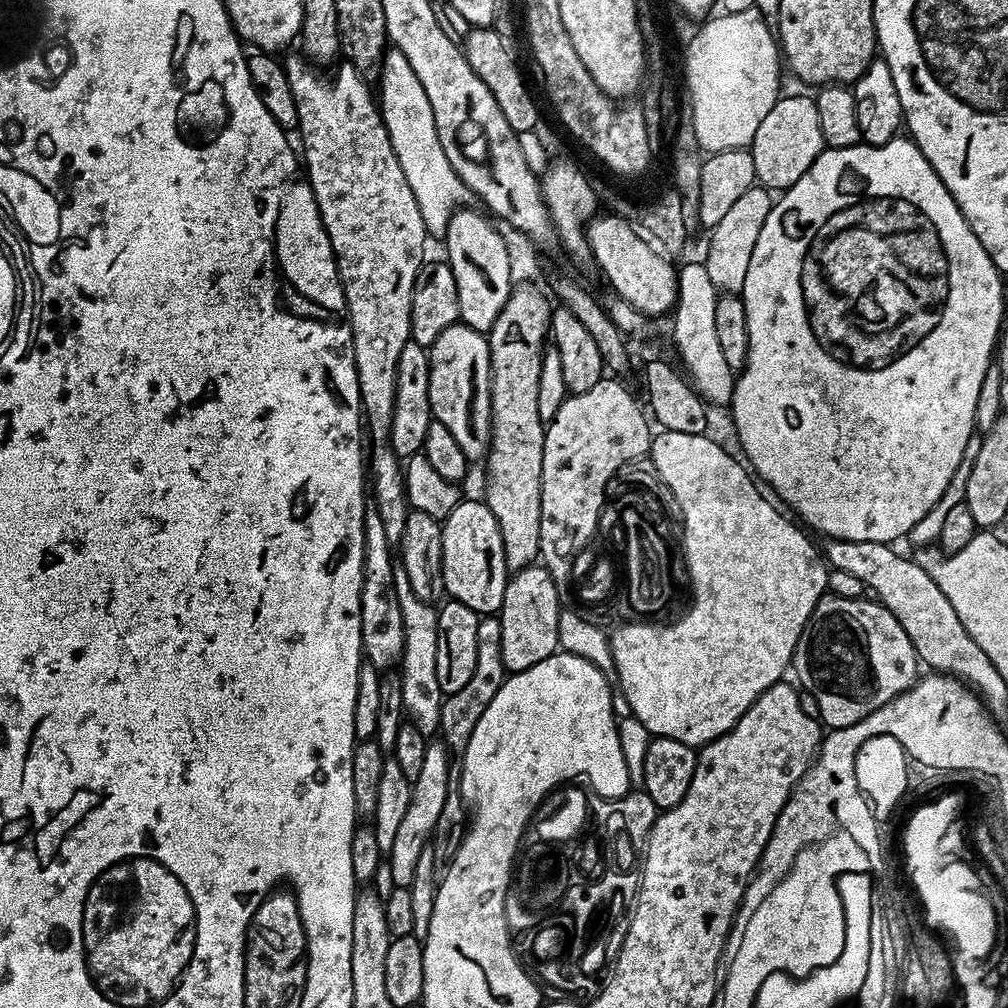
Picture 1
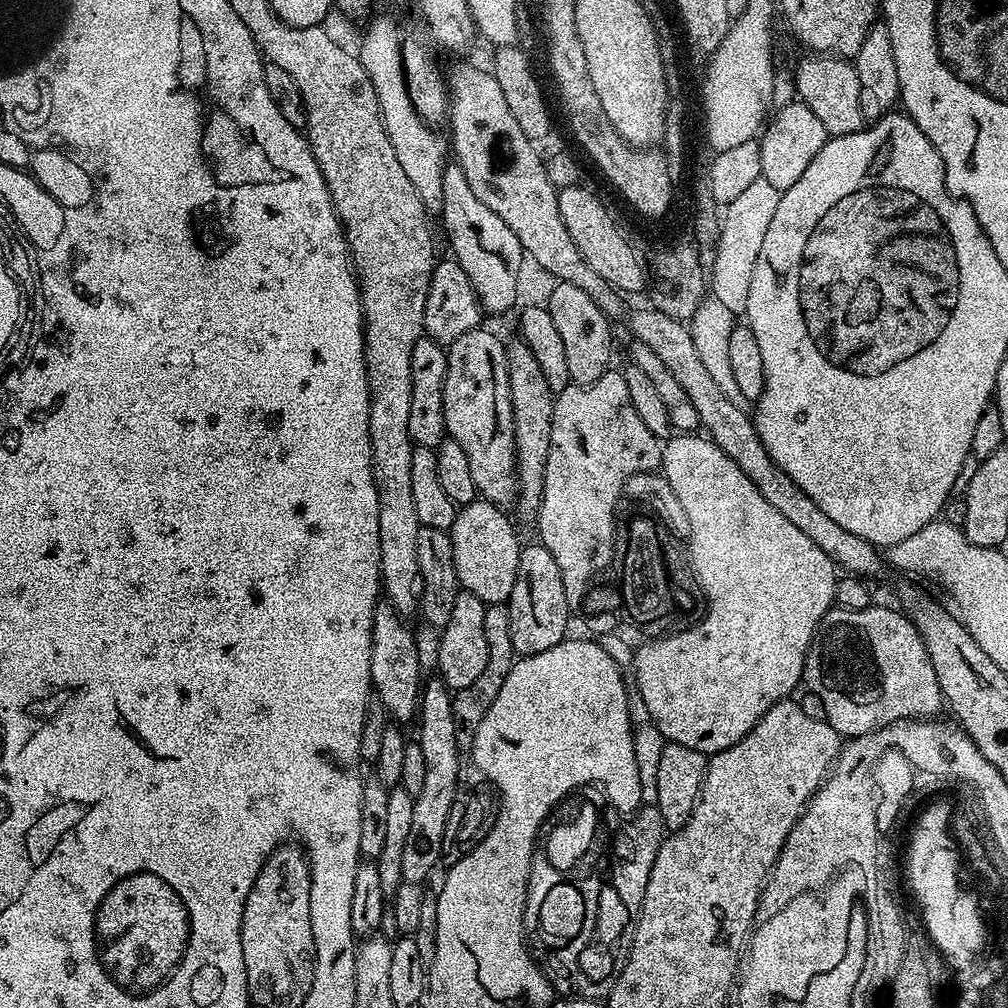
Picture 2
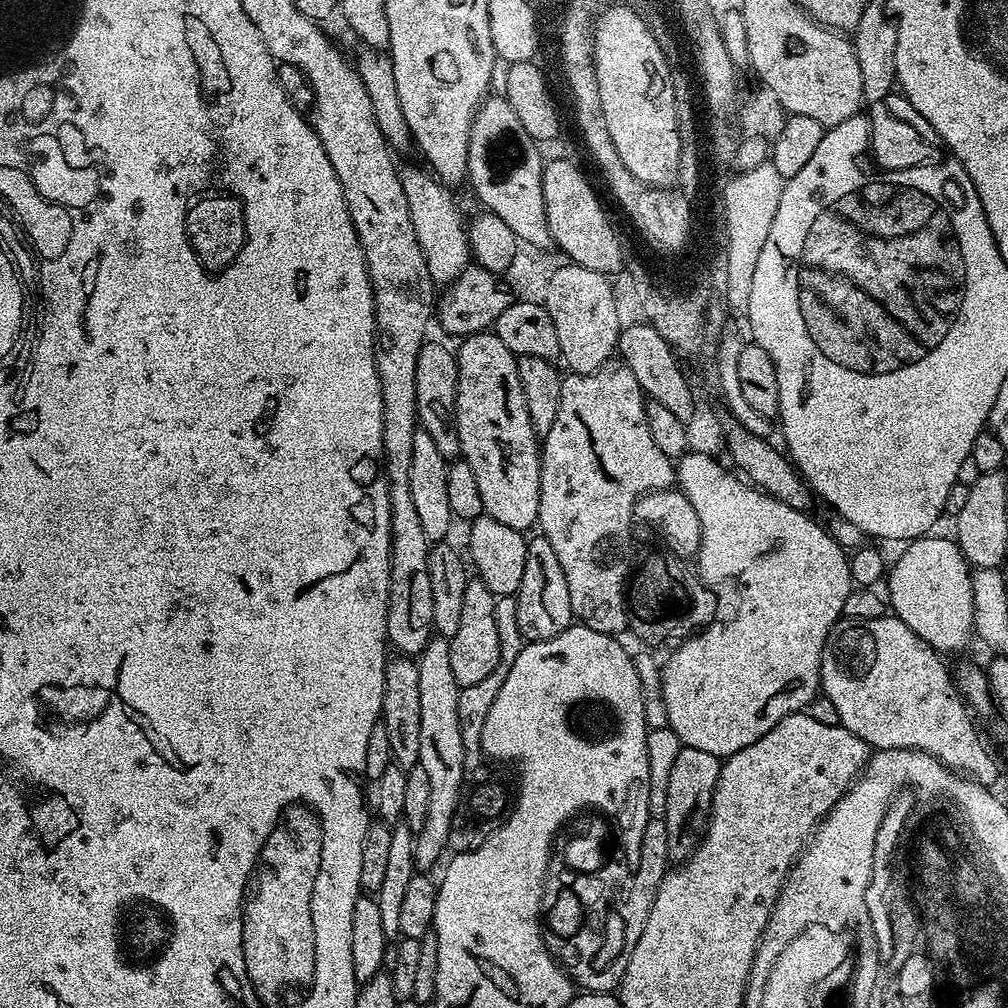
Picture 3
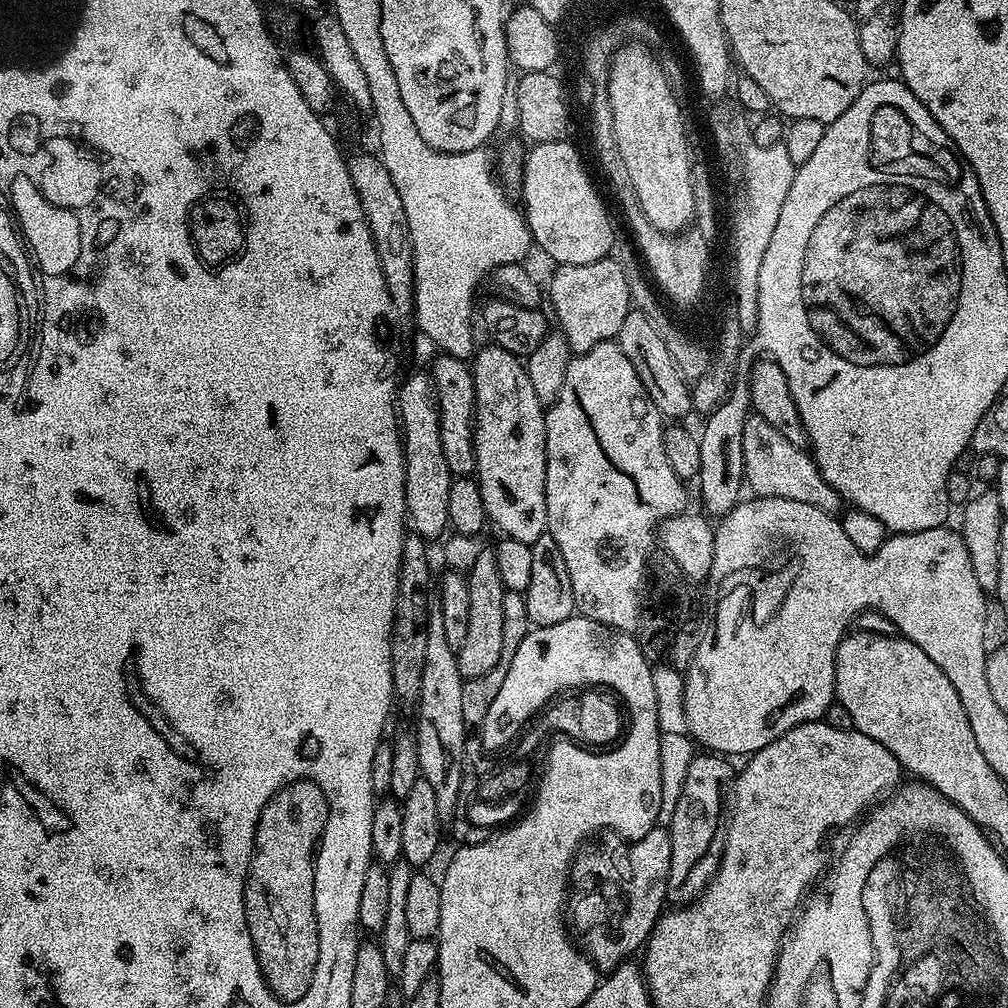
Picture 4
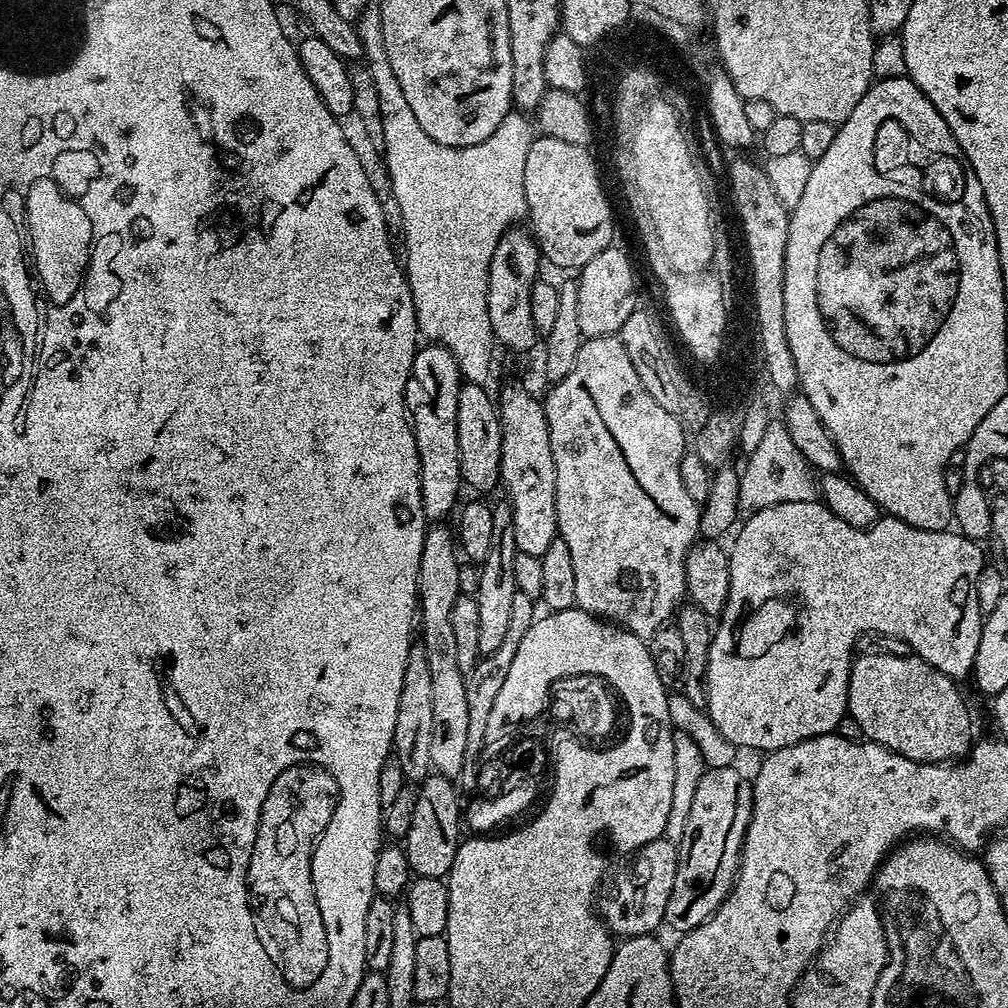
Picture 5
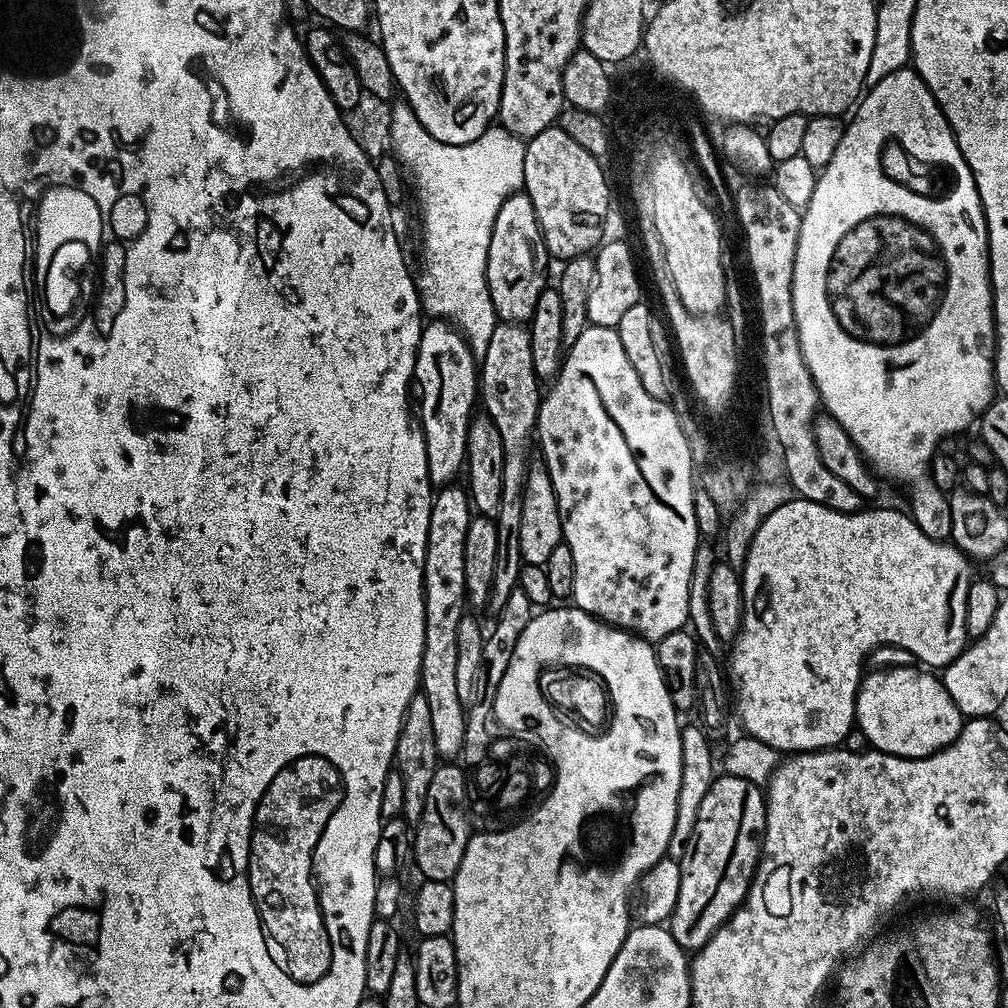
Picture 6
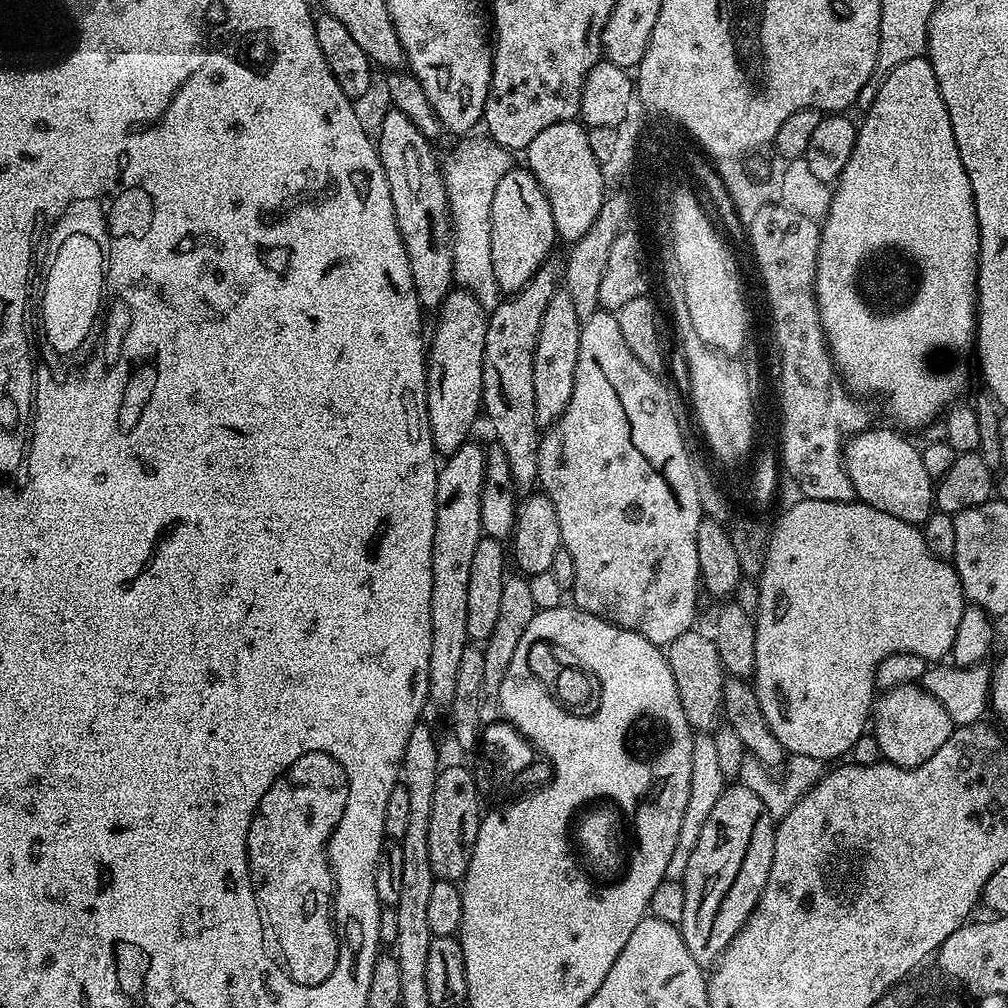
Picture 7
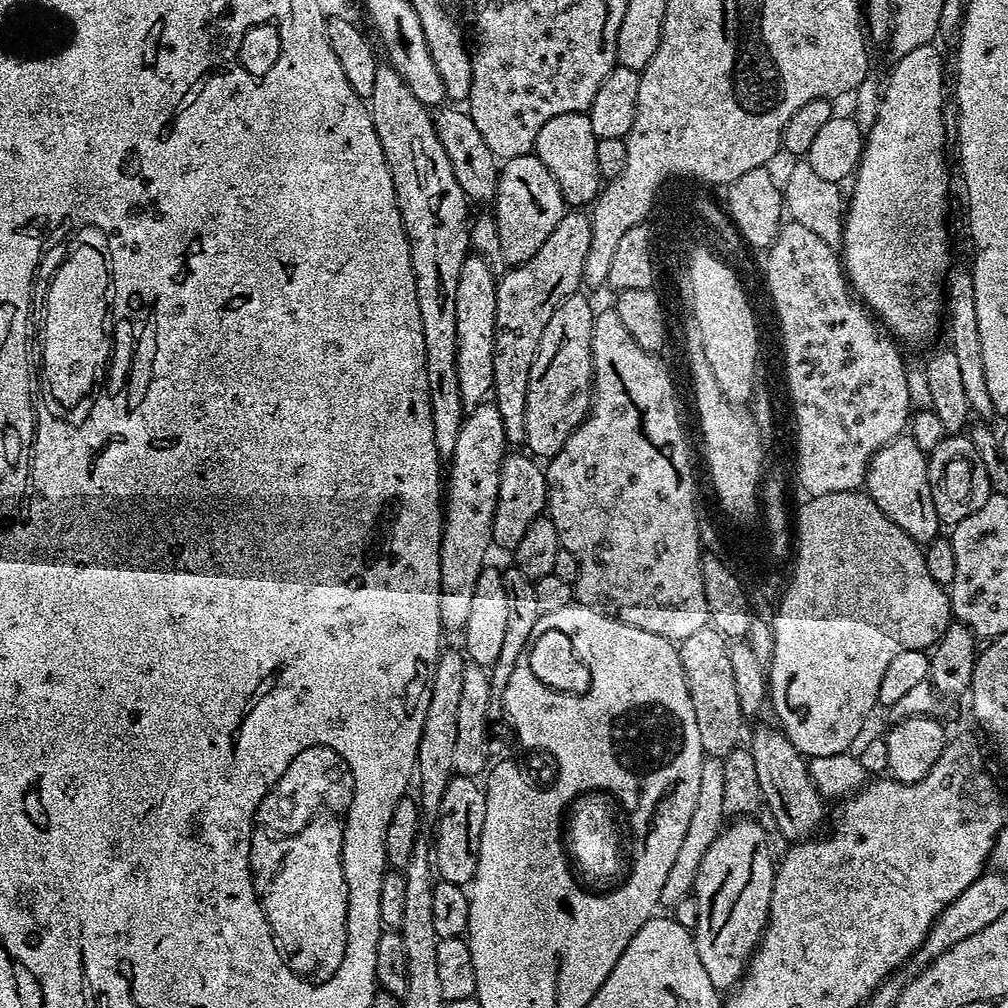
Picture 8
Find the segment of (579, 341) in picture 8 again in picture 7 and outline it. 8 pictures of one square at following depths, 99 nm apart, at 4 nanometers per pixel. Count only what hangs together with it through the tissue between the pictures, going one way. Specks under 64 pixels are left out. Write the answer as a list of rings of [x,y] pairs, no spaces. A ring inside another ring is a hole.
[[[558,290],[554,298],[546,302],[546,314],[542,314],[542,326],[538,330],[534,354],[534,406],[536,422],[541,426],[555,424],[570,402],[570,394],[574,390],[574,366],[578,362],[581,323],[568,292]]]

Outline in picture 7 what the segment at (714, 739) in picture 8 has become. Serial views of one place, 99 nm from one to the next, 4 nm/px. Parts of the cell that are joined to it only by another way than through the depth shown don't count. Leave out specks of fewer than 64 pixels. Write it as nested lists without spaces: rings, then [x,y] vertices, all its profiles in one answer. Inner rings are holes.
[[[693,628],[686,634],[680,634],[666,646],[665,656],[671,673],[674,674],[675,686],[679,692],[679,702],[687,722],[698,732],[713,729],[722,714],[723,684],[725,673],[718,658],[718,650],[713,637],[708,637]]]

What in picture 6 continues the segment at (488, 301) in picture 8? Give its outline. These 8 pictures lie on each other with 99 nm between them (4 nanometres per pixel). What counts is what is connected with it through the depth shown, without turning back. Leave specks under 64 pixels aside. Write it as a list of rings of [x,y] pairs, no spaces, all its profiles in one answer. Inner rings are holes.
[[[432,318],[427,321],[421,327],[420,330],[420,345],[418,346],[418,354],[416,355],[416,374],[414,377],[415,387],[420,387],[420,404],[418,400],[418,419],[420,422],[420,429],[424,432],[426,438],[426,462],[428,463],[428,477],[432,480],[433,485],[436,486],[448,486],[453,483],[452,480],[456,475],[461,475],[462,469],[466,464],[466,457],[468,455],[468,425],[474,415],[474,409],[478,404],[478,360],[477,357],[473,356],[472,348],[464,340],[464,335],[458,331],[454,325],[449,324],[448,321],[439,318]]]

